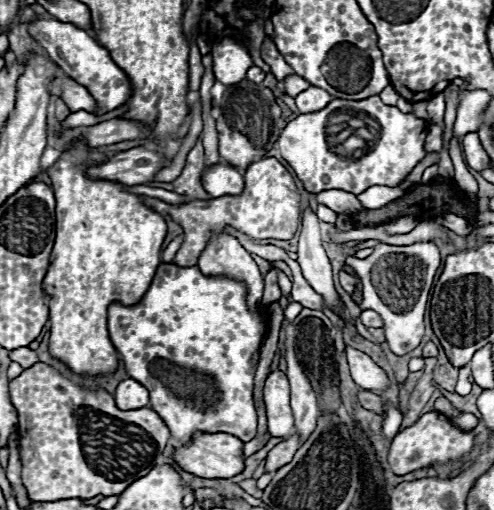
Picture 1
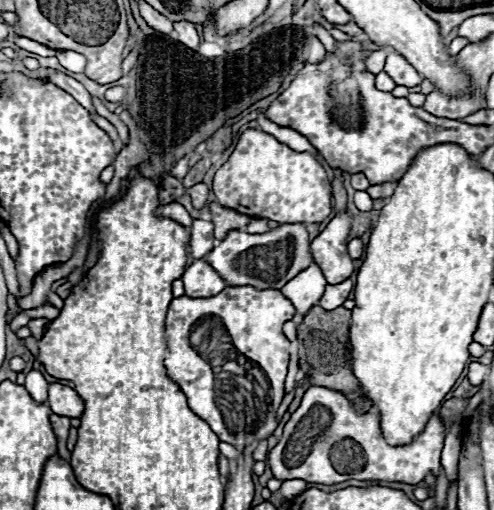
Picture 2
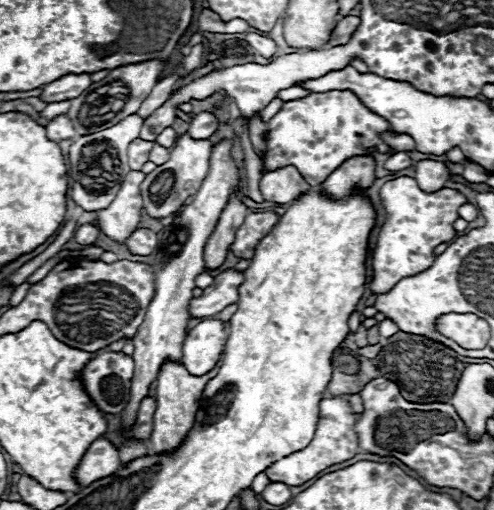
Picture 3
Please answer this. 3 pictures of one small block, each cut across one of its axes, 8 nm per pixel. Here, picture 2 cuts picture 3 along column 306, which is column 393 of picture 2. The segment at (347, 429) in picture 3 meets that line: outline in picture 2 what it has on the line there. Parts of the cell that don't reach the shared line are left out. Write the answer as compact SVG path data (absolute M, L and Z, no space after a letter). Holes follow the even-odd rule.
M310 386L302 398L300 408L284 426L280 442L268 452L268 464L278 480L306 480L318 484L338 484L344 480L388 480L418 484L426 472L438 474L440 452L444 446L444 424L438 414L432 414L424 430L404 446L390 446L382 436L380 414L358 414L352 402L338 390L324 386ZM312 440L312 450L308 442ZM302 454L308 456L302 456ZM296 460L302 464L296 468Z

